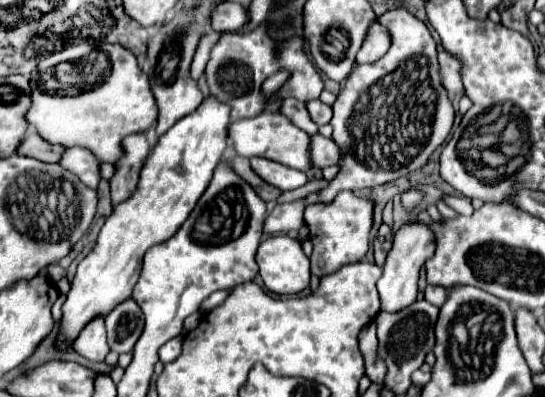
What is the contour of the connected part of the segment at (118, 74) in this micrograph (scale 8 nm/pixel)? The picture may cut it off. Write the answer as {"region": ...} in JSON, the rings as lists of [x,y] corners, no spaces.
{"region":[[[103,44],[103,50],[111,60],[111,70],[101,86],[77,96],[53,96],[33,88],[33,104],[27,112],[27,122],[51,144],[65,148],[83,146],[103,162],[117,162],[123,156],[121,140],[129,134],[149,130],[159,116],[159,108],[149,78],[139,68],[135,54],[119,44]]]}

